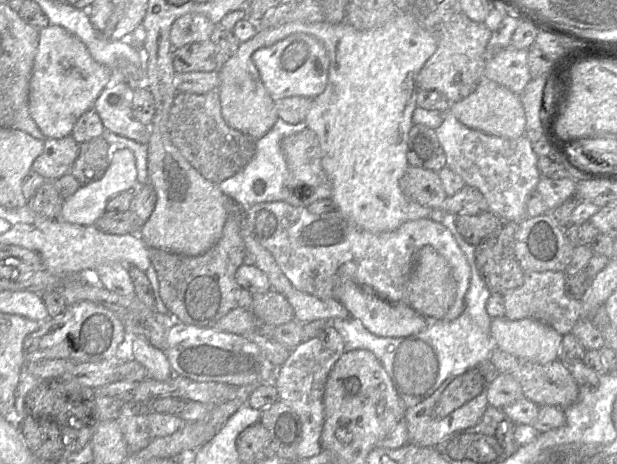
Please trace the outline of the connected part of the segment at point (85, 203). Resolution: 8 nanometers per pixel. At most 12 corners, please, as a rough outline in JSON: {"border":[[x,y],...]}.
{"border":[[114,152],[100,179],[64,199],[60,219],[92,226],[111,196],[137,191],[134,154]]}

